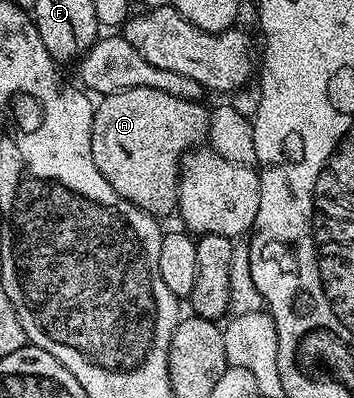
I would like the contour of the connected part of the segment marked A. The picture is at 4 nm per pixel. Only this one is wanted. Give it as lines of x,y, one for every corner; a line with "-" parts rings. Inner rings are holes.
148,88
114,92
94,105
91,149
97,170
101,170
113,190
156,218
164,218
170,212
172,215
177,208
177,180
174,175
167,176
167,160
178,165
184,153
192,147
191,140
202,141
207,131
207,116
201,114
195,117
195,108
196,105
190,100
-
158,100
164,122
171,124
171,128
164,130
164,140
160,144
155,137
159,132
159,112
154,104

